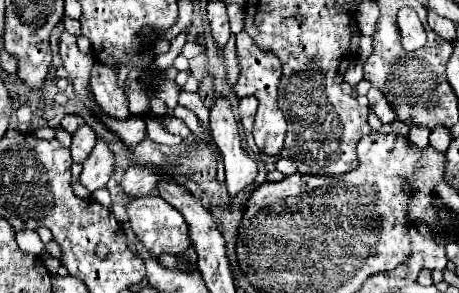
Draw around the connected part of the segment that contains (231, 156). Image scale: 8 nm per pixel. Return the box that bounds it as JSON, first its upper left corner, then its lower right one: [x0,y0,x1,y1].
[211,97,257,197]

